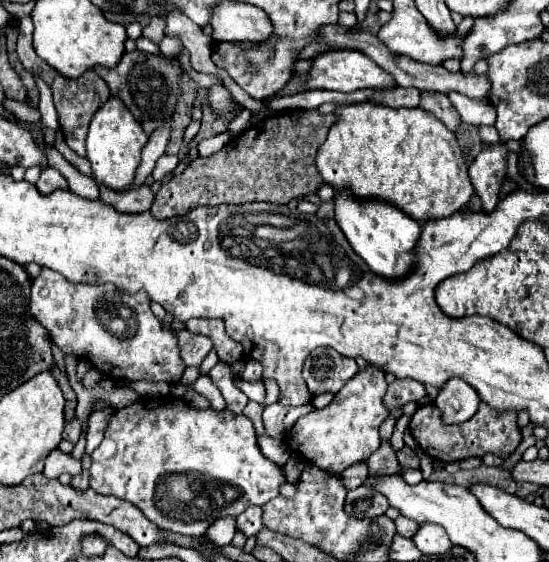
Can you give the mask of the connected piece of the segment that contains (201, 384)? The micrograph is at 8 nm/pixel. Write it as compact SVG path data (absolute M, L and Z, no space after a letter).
M200 376L200 378L196 380L194 388L196 388L196 392L200 392L200 394L210 402L210 406L212 406L214 410L224 410L224 408L226 408L222 392L218 390L218 386L216 386L208 376Z

